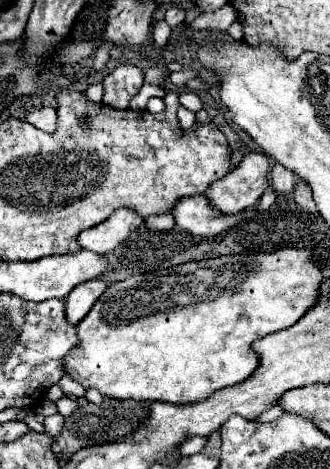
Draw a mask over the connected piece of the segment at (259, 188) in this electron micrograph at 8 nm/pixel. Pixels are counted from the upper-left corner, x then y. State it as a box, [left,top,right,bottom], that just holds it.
[205,153,269,215]

